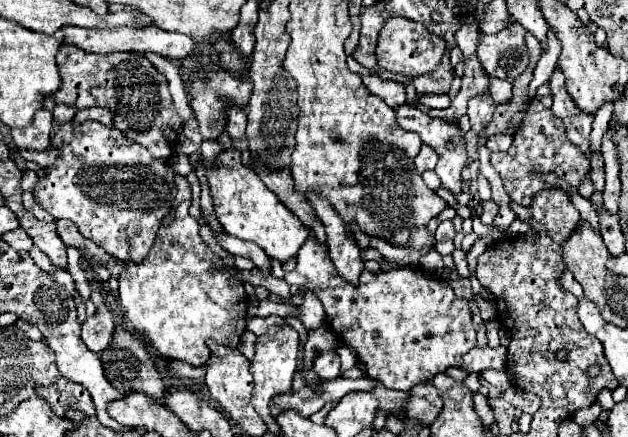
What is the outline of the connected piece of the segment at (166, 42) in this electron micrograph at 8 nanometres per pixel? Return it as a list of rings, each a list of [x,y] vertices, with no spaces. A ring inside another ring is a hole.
[[[63,27],[65,33],[65,43],[77,45],[85,51],[91,53],[99,53],[99,55],[109,55],[115,51],[153,51],[159,53],[161,57],[173,59],[173,61],[181,61],[185,59],[195,43],[191,41],[191,37],[181,35],[181,33],[169,33],[169,31],[161,31],[159,27],[145,27],[145,29],[131,29],[131,27],[121,27],[121,29],[81,29],[81,27]]]

